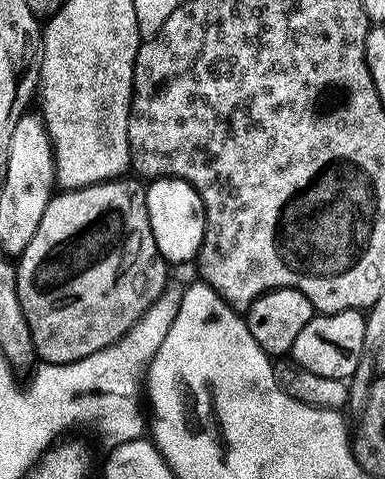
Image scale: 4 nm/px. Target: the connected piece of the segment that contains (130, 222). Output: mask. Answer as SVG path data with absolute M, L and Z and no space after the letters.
M118 179L105 181L102 185L92 185L86 189L70 189L61 191L49 202L43 215L43 223L39 223L39 231L35 231L35 239L31 239L31 247L21 254L17 265L17 290L19 303L23 307L23 315L27 315L27 323L31 327L31 335L35 339L37 356L46 365L70 365L76 361L87 359L99 351L112 345L118 345L157 302L165 290L170 288L169 272L171 266L159 251L159 243L155 241L155 231L151 231L151 215L147 215L147 185L141 179Z

